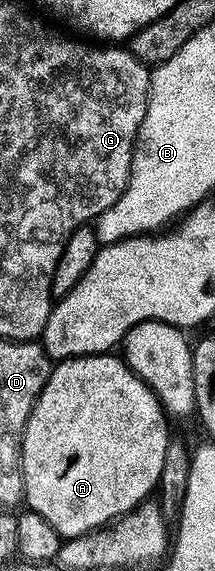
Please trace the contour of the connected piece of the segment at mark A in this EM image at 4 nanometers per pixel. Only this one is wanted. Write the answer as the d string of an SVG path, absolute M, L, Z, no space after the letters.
M115 354L82 356L76 360L65 360L56 363L51 369L49 382L45 386L45 390L29 418L29 426L23 439L23 477L25 478L23 490L25 493L25 504L30 511L41 514L41 518L45 518L45 522L49 522L49 526L53 526L53 530L57 530L57 534L63 537L64 541L87 536L91 532L96 532L114 524L131 512L137 511L139 507L156 495L157 489L162 482L166 452L173 441L171 428L167 425L169 417L163 411L159 401L155 399L154 394L151 393L150 388L135 377L135 373L127 365L126 359L119 357L118 360L117 357L118 355Z

